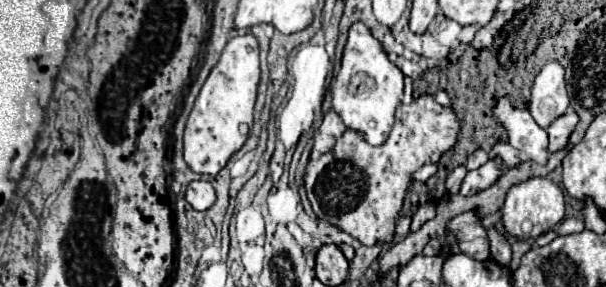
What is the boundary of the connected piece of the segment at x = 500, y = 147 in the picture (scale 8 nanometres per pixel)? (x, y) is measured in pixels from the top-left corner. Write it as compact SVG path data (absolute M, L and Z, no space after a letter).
M497 143L491 151L489 151L489 159L499 157L503 161L503 167L517 167L517 163L521 163L519 153L509 145L509 143Z

